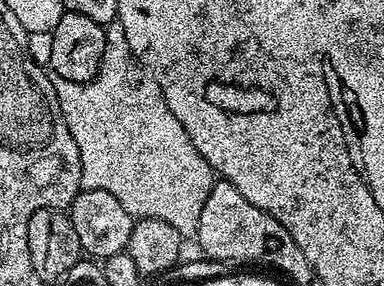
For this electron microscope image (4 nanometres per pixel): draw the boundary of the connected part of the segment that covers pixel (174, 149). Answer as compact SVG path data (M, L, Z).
M120 21L109 22L104 35L106 48L102 52L102 64L92 81L67 82L58 76L58 72L48 70L48 79L50 84L54 84L62 116L66 116L66 128L70 128L74 144L78 144L78 156L82 160L81 187L110 192L110 196L116 197L118 204L122 204L133 219L166 220L166 224L174 224L174 228L178 228L181 236L195 235L206 196L210 196L212 191L214 172L210 164L206 164L202 152L194 148L194 140L186 136L186 128L178 124L178 116L170 112L170 104L166 104L166 96L162 96L158 80L154 80L152 73L136 59L134 52L130 52Z

